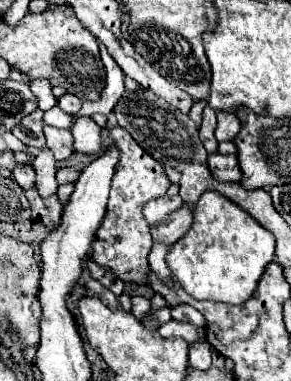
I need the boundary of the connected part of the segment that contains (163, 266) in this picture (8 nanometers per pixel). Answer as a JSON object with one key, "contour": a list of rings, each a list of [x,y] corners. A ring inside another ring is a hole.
{"contour":[[[154,242],[152,246],[152,252],[150,252],[150,258],[148,258],[148,264],[150,264],[150,270],[154,274],[158,274],[160,282],[166,282],[166,286],[172,286],[174,284],[174,272],[170,270],[168,262],[166,262],[166,254],[170,252],[170,244],[162,244],[162,242]]]}

